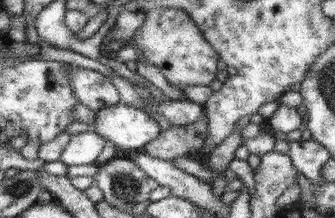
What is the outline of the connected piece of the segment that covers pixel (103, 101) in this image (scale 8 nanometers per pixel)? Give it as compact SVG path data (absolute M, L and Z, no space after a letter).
M63 63L63 69L68 73L70 86L77 99L90 110L98 112L103 107L119 103L118 89L107 76L67 63Z

